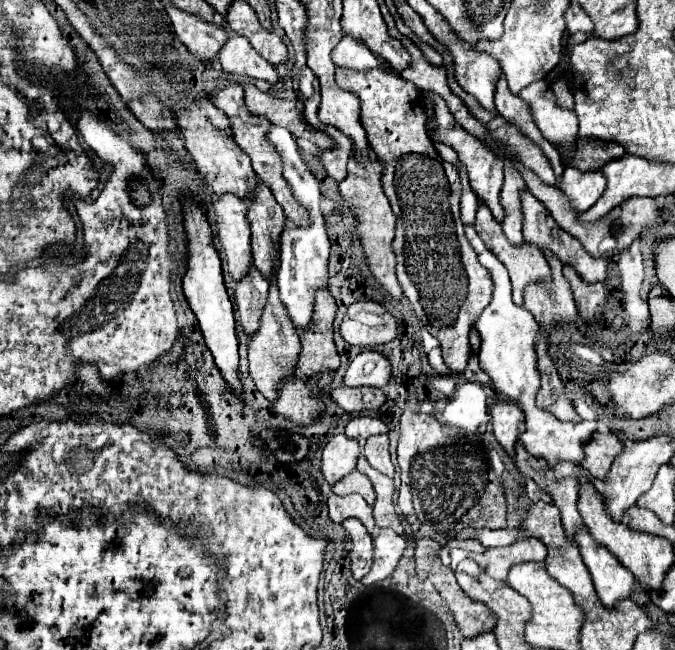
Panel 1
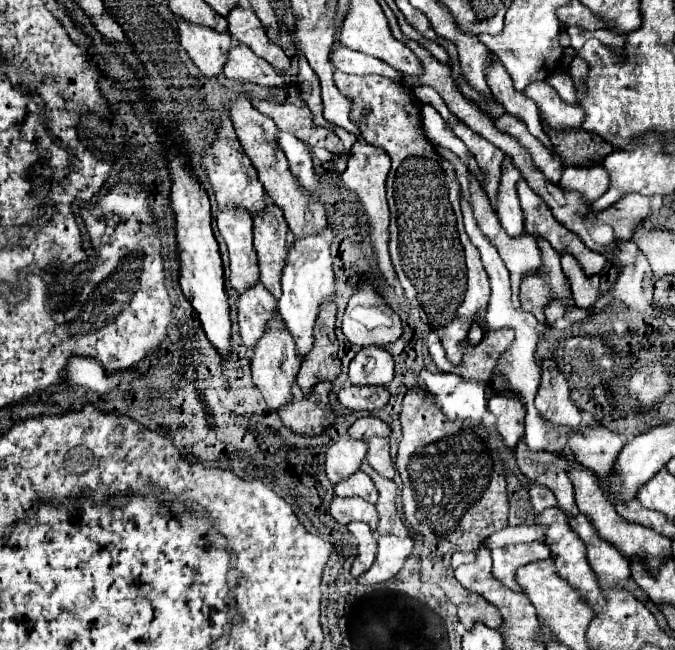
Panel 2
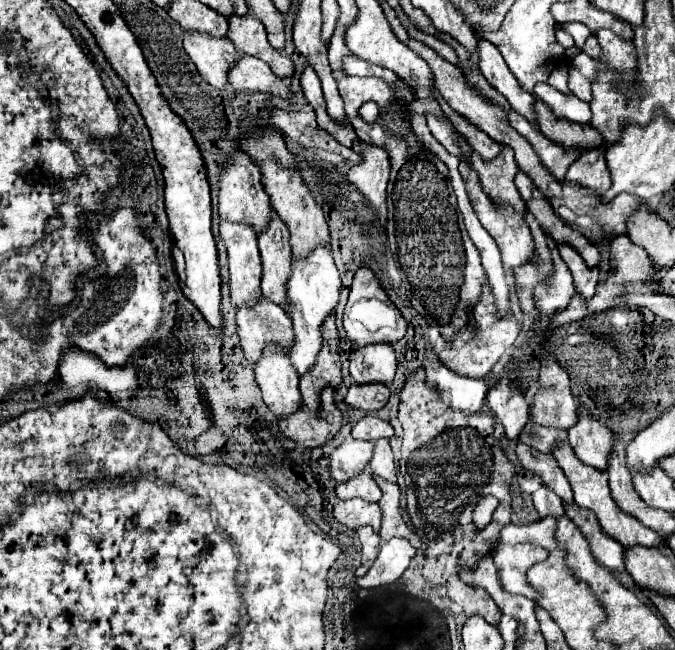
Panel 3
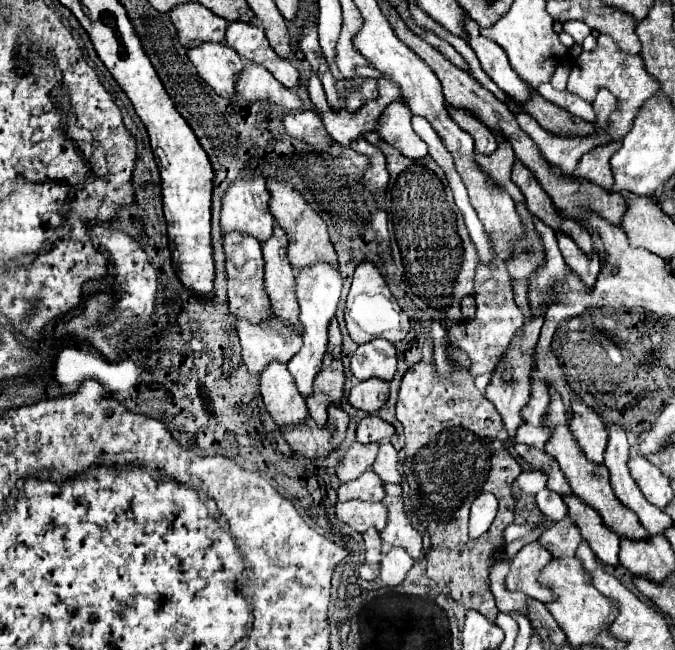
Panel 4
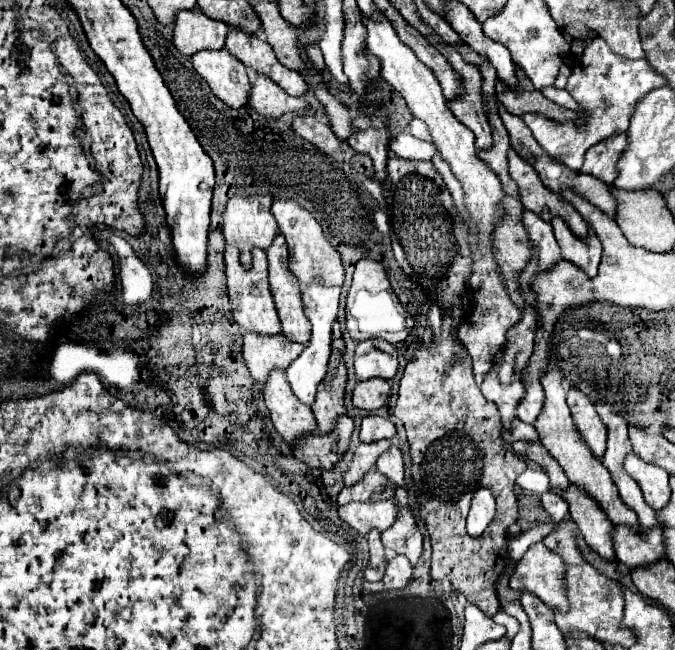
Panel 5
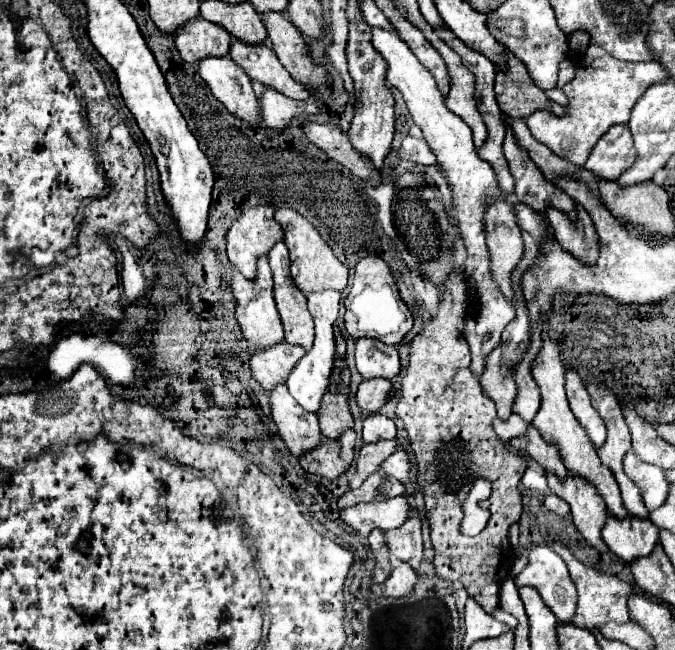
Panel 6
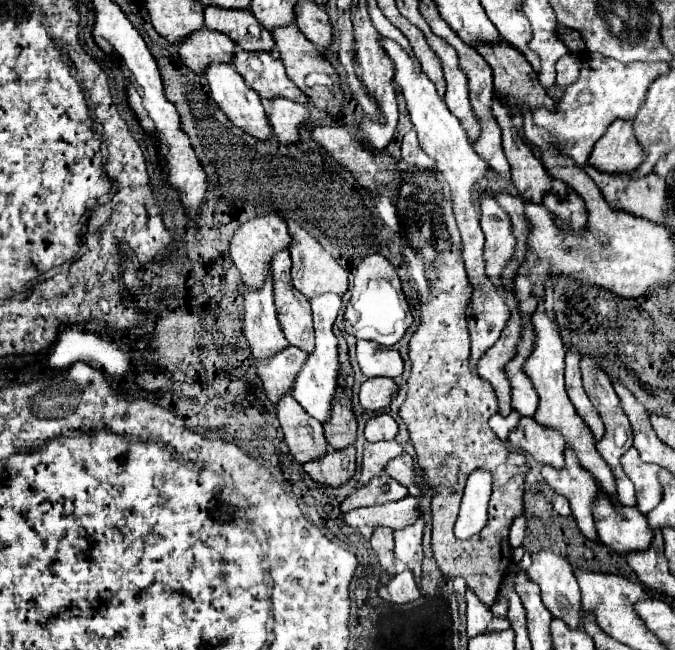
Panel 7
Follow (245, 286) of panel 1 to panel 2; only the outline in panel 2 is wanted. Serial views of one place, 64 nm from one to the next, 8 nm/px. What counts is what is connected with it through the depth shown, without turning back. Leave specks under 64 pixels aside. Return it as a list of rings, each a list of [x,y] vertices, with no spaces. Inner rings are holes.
[[[258,282],[238,298],[238,326],[242,342],[254,350],[256,342],[264,336],[268,322],[278,314],[276,298]]]

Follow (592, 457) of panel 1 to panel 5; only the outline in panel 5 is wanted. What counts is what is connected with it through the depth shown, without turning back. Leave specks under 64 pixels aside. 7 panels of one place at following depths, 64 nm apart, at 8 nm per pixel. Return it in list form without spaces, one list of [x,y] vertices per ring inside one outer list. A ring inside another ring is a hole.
[[[570,386],[568,406],[570,406],[572,418],[576,422],[578,432],[582,434],[584,442],[590,446],[590,450],[594,452],[596,458],[602,458],[604,448],[606,448],[606,426],[602,424],[594,404],[590,402],[590,398],[584,392]]]

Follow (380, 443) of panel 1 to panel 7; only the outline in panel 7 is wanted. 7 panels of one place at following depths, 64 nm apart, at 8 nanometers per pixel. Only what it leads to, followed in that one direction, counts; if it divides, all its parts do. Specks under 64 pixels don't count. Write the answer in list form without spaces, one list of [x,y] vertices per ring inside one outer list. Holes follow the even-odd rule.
[[[402,454],[392,464],[388,464],[386,474],[390,474],[394,480],[404,484],[412,496],[422,496],[422,490],[416,484],[416,466],[410,454]]]

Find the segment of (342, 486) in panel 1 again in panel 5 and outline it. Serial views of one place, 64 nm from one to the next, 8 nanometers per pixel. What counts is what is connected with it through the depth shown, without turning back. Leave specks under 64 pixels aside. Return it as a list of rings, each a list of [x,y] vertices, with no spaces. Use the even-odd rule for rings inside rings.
[[[372,470],[368,476],[364,476],[364,480],[356,486],[346,486],[340,496],[338,496],[338,504],[348,504],[348,502],[374,502],[374,500],[388,500],[394,496],[394,482],[390,482],[384,474],[380,474],[378,470]]]

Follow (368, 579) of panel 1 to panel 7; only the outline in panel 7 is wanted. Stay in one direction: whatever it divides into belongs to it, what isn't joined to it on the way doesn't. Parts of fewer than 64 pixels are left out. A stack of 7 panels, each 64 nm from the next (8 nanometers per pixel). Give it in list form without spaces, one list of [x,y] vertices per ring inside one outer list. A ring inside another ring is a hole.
[[[404,570],[404,572],[396,574],[388,584],[383,585],[379,589],[379,595],[392,604],[408,604],[408,602],[414,602],[420,598],[420,590],[416,586],[412,572]]]

